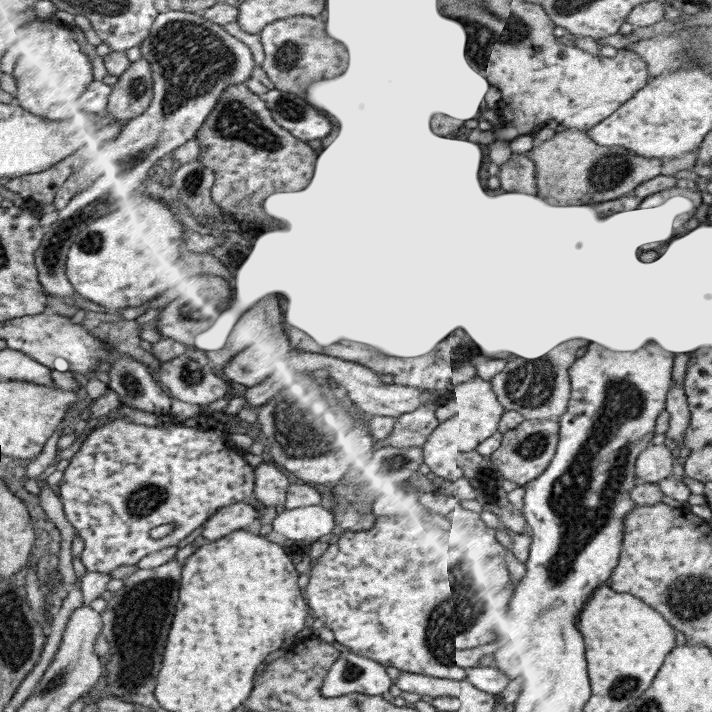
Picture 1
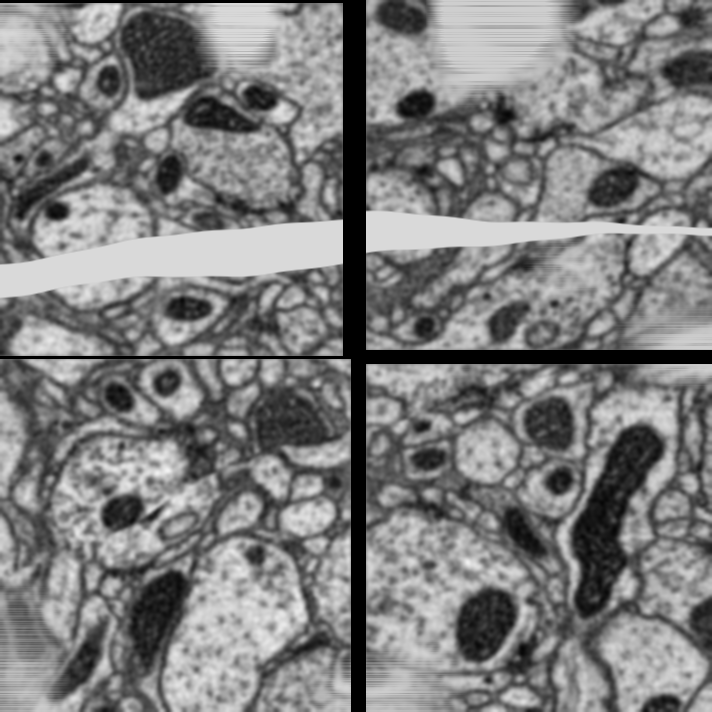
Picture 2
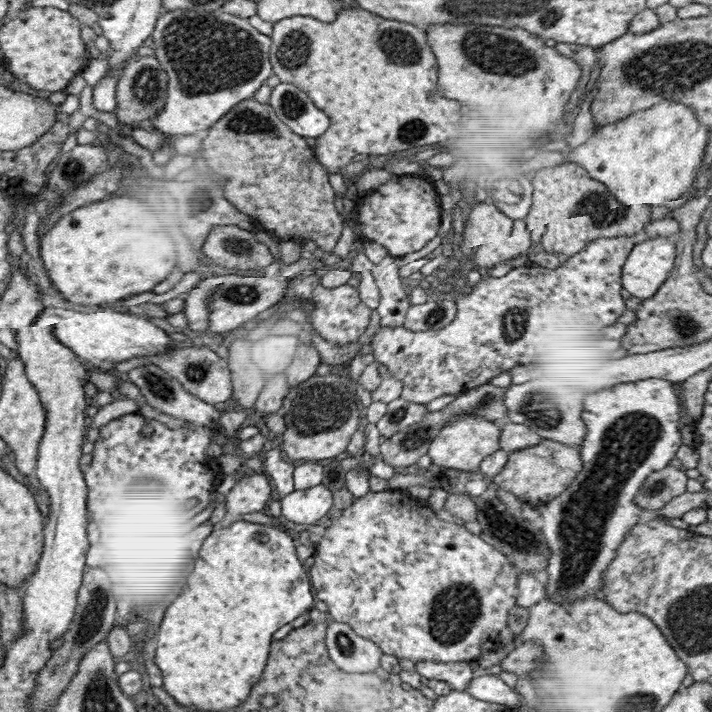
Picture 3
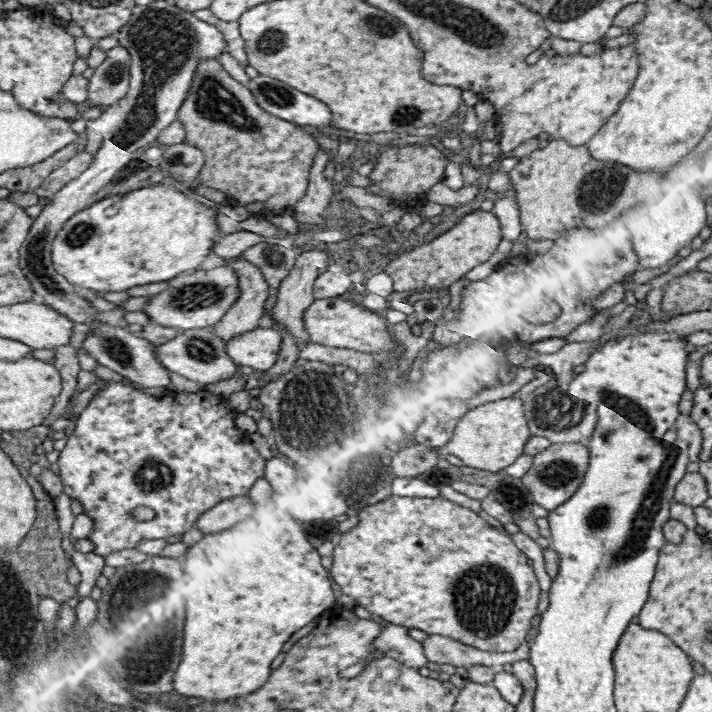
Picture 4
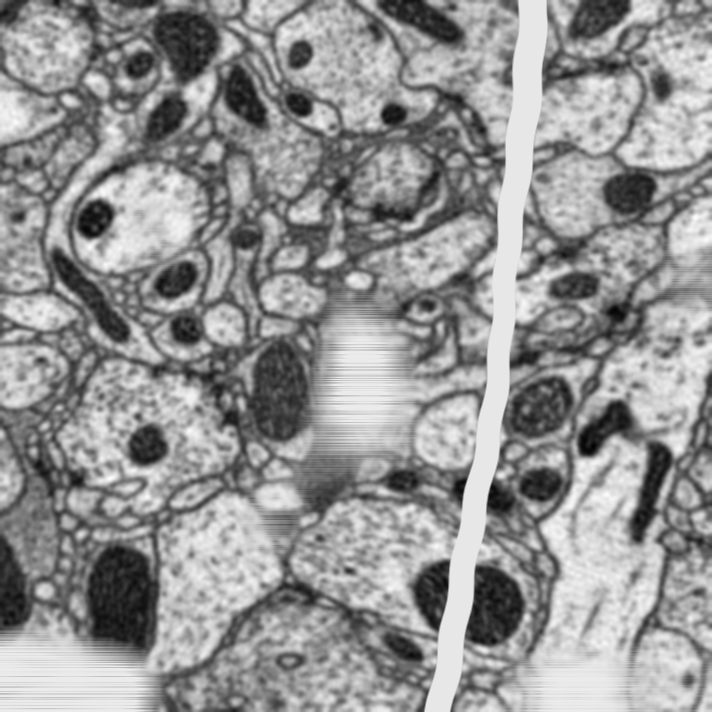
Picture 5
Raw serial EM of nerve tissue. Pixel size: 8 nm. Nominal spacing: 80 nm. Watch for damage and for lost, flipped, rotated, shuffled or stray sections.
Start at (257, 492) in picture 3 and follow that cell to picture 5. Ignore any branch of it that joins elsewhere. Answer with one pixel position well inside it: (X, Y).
(190, 497)

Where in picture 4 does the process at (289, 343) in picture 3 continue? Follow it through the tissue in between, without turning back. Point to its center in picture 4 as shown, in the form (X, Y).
(257, 348)

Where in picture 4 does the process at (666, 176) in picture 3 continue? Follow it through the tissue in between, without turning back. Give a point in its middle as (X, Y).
(679, 87)

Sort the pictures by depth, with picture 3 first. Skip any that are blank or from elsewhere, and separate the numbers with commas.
3, 2, 1, 4, 5

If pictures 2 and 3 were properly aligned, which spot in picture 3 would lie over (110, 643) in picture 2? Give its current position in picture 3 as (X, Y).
(106, 622)

